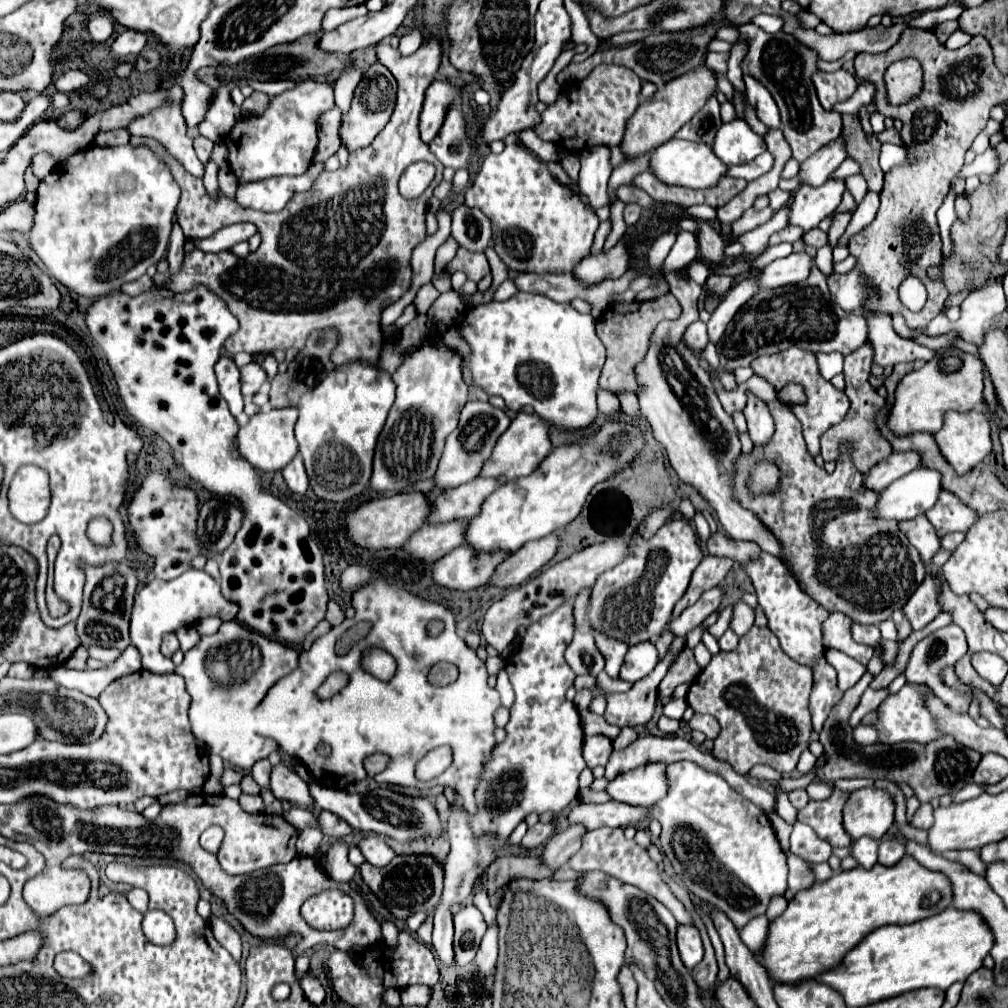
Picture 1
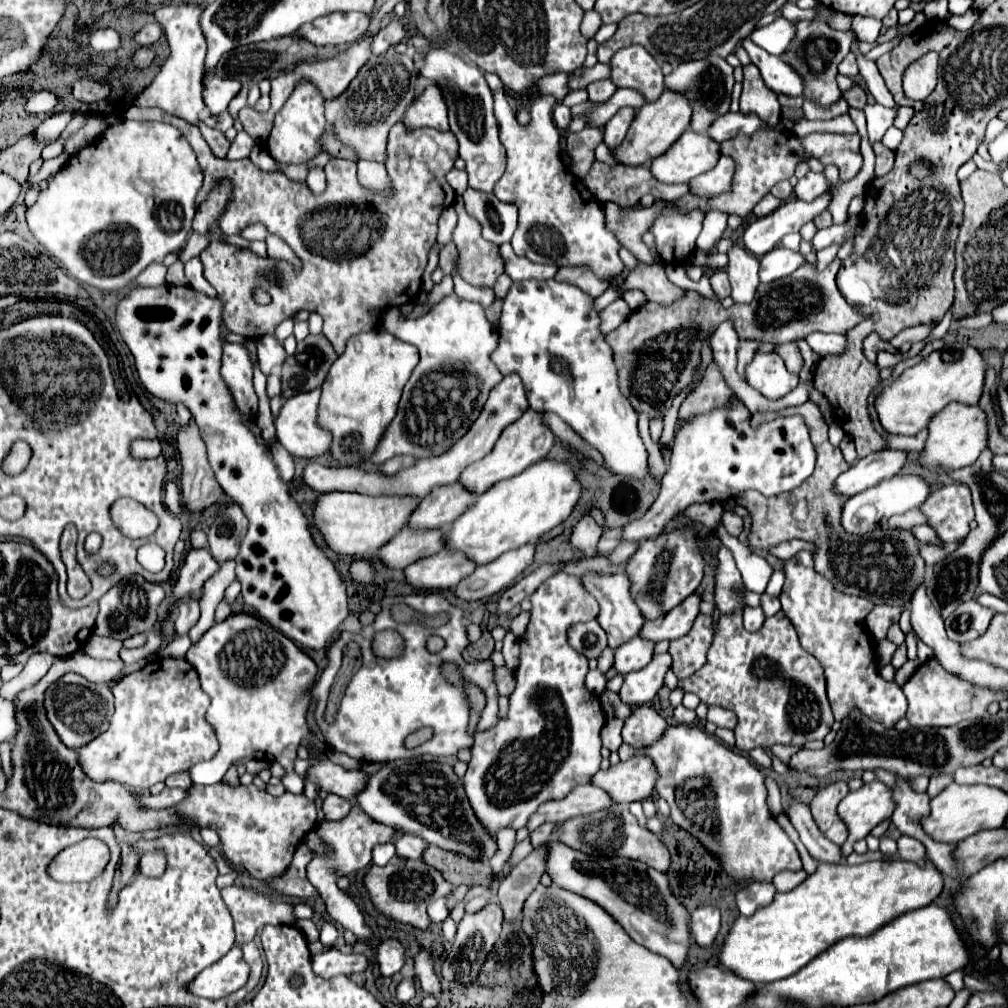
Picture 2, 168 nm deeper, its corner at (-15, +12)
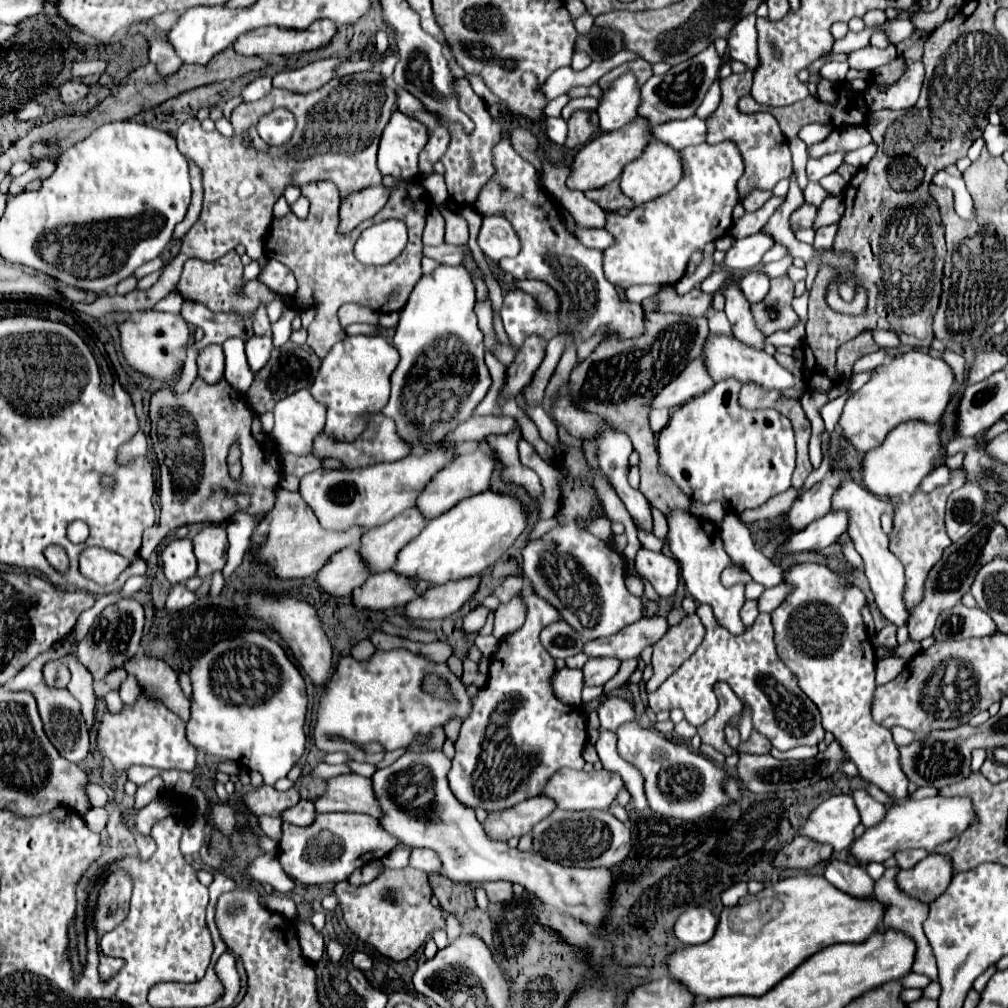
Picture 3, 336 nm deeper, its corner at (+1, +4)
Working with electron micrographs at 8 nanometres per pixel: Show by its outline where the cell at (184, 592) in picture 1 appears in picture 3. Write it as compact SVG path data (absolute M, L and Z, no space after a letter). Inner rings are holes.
M188 538L184 540L172 540L164 552L162 552L162 566L164 566L164 576L166 580L174 584L182 584L188 578L196 576L196 556L192 552L192 542Z

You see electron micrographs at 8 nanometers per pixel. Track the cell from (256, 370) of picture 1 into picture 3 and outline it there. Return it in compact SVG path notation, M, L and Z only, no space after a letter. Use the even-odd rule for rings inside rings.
M252 336L246 340L246 358L248 366L256 374L264 364L270 360L272 352L272 338L270 336Z

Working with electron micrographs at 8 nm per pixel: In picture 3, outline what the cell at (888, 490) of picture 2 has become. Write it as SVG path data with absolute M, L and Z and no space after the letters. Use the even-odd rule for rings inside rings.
M832 510L820 520L814 520L808 528L790 536L784 544L784 552L808 552L826 548L838 542L838 538L848 532L848 526L850 514L846 510Z

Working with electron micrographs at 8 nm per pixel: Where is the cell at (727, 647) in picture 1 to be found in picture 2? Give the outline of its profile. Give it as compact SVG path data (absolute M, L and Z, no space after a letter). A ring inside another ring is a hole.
M744 608L744 628L750 632L756 632L762 628L766 616L762 612L762 608Z

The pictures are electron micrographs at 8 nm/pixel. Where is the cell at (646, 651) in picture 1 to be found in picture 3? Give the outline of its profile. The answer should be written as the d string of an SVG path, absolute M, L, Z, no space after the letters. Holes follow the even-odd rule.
M590 658L582 672L586 686L604 686L620 668L620 660L614 658Z

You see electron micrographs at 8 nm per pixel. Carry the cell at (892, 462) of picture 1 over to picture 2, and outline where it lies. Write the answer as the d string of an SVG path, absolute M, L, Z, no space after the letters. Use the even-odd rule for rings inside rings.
M880 450L860 458L846 472L836 478L834 492L840 496L856 496L858 492L876 486L880 480L898 474L900 466L906 462L906 454L900 450Z

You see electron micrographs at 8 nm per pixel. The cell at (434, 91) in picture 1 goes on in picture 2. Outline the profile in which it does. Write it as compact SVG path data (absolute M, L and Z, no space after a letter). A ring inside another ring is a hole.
M428 84L408 106L404 116L404 126L408 130L416 128L436 128L440 132L450 130L448 128L448 116L446 116L446 104L442 98L442 92L436 84Z

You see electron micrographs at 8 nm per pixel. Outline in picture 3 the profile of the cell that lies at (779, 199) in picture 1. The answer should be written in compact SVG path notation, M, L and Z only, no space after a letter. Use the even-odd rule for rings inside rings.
M772 196L760 210L752 212L752 214L744 214L736 224L734 224L734 236L750 236L760 232L760 228L764 228L764 224L768 222L768 218L774 214L774 210L784 202L784 198L776 198Z

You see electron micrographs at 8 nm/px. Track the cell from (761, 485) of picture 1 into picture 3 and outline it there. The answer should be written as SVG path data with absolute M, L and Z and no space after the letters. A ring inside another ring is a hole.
M736 380L718 382L712 392L674 410L658 436L660 472L672 478L690 500L722 502L728 512L762 506L770 496L786 492L796 468L792 424L776 410L740 408L740 388Z

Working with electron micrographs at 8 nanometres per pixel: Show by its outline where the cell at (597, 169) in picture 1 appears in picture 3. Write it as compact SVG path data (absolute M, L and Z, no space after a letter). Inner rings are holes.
M624 74L620 80L612 82L612 88L604 92L598 104L600 132L614 132L636 118L636 108L640 102L640 90L632 74Z

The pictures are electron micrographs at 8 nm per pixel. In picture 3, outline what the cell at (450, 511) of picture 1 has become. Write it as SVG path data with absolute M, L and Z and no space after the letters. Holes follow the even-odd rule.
M408 508L390 522L370 528L360 544L360 554L366 558L368 568L374 568L374 572L392 570L398 552L404 548L404 544L414 540L424 526L426 520L420 510Z

